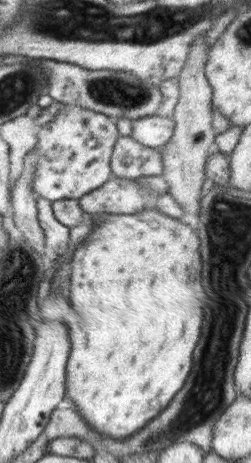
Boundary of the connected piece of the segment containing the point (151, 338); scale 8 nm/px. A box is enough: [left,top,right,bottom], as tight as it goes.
[65,205,209,440]

